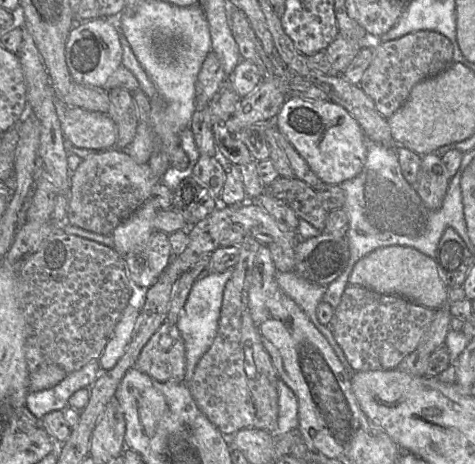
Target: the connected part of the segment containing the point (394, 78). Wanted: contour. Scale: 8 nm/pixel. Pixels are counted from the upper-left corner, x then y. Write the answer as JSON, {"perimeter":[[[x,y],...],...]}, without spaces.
{"perimeter":[[[417,31],[396,40],[376,42],[372,61],[359,86],[388,119],[405,103],[416,84],[445,71],[454,62],[453,54],[450,40],[434,31]]]}

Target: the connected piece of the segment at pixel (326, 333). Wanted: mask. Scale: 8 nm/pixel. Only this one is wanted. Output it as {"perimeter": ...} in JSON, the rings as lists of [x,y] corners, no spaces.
{"perimeter":[[[277,271],[276,281],[282,291],[301,307],[315,327],[328,340],[346,370],[352,375],[353,370],[348,363],[344,352],[337,344],[331,329],[329,326],[321,324],[317,318],[316,309],[318,304],[323,301],[323,296],[327,287],[309,283],[293,271]]]}

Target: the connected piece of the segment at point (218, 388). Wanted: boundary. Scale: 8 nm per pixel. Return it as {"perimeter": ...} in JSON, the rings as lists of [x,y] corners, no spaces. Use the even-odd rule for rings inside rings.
{"perimeter":[[[245,235],[238,245],[238,261],[233,267],[232,275],[226,282],[218,322],[217,334],[210,348],[198,361],[193,377],[187,383],[190,393],[199,410],[226,437],[231,437],[244,428],[257,428],[273,433],[277,426],[278,393],[277,382],[280,379],[272,363],[270,355],[261,341],[248,309],[248,287],[254,261],[262,243],[251,236]],[[244,363],[255,366],[255,378],[246,375]]]}

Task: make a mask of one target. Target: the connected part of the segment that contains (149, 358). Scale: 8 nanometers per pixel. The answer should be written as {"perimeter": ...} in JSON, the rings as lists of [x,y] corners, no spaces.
{"perimeter":[[[164,321],[142,348],[133,367],[159,382],[184,382],[185,345],[177,326]]]}

